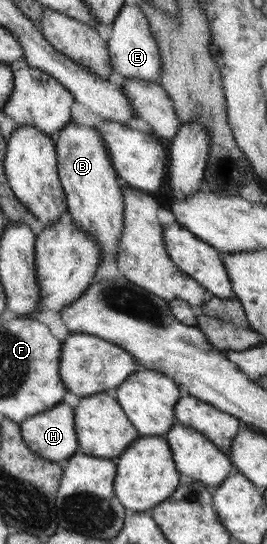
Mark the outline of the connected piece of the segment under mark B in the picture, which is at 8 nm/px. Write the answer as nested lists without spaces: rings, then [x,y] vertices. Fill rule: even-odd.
[[[68,123],[60,130],[59,138],[55,142],[57,170],[61,186],[65,190],[67,205],[66,211],[73,222],[76,222],[77,229],[83,229],[89,233],[89,237],[97,238],[100,243],[102,261],[117,255],[117,248],[120,246],[120,239],[124,233],[124,191],[117,185],[119,177],[113,167],[111,156],[108,155],[107,144],[104,144],[104,137],[100,135],[99,128],[95,126],[79,127]]]

